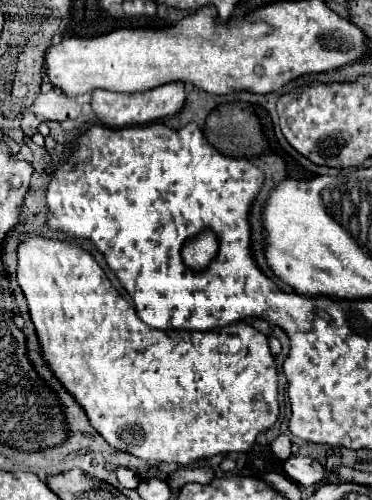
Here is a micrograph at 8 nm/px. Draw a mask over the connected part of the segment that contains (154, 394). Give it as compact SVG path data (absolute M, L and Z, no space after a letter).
M30 236L18 246L18 284L28 300L30 316L36 326L40 346L44 352L44 360L54 370L56 378L66 386L66 390L76 398L76 402L86 410L90 424L102 434L102 438L116 450L134 454L140 460L156 460L156 462L174 462L180 466L188 466L196 460L210 458L216 454L230 452L248 452L262 430L268 430L278 420L278 368L274 356L270 352L268 338L254 330L250 324L236 322L232 326L208 332L190 332L190 330L152 330L142 324L136 316L132 304L120 298L118 290L108 282L104 270L94 262L94 258L82 250L80 246L66 244L60 240L48 240L40 236Z

